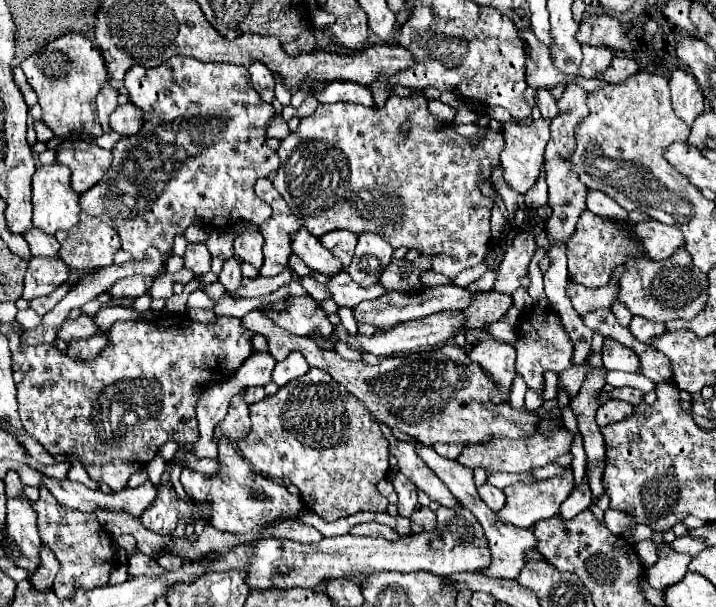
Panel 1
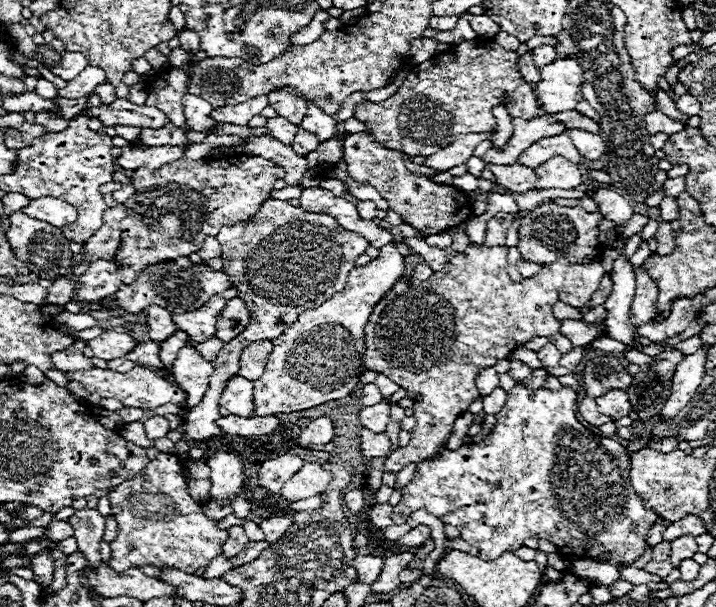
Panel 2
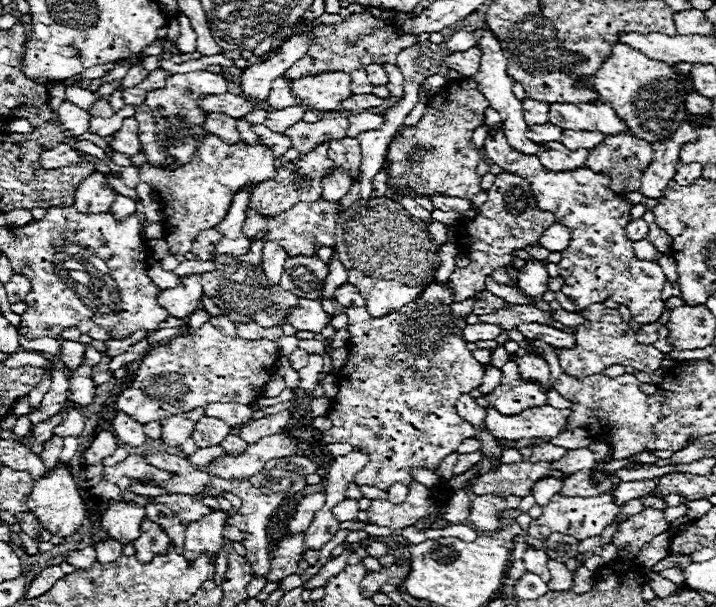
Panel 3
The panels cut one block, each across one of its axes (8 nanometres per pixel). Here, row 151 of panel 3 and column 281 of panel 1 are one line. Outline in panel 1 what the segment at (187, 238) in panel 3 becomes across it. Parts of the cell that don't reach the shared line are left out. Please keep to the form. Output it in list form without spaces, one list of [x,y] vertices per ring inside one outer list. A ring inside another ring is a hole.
[[[260,178],[256,182],[256,196],[260,196],[266,204],[272,206],[272,216],[260,224],[260,234],[264,236],[264,266],[260,268],[260,276],[276,276],[288,266],[290,250],[290,234],[300,228],[298,218],[292,218],[286,202],[274,190],[268,178]]]

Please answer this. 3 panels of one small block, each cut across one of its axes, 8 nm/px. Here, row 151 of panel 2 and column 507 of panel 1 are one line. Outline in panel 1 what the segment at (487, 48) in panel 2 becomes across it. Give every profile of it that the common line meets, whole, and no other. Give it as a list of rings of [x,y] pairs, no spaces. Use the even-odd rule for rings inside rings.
[[[258,310],[248,312],[242,318],[242,324],[248,330],[260,332],[268,338],[268,348],[276,360],[284,360],[292,350],[302,352],[310,366],[326,370],[350,394],[362,400],[376,420],[390,428],[398,428],[428,446],[434,446],[436,442],[466,446],[470,442],[488,442],[488,438],[524,438],[524,434],[532,434],[532,430],[538,428],[540,416],[526,406],[514,408],[510,400],[500,402],[500,406],[490,402],[492,390],[496,390],[496,386],[456,344],[446,344],[416,354],[382,358],[380,364],[370,366],[364,362],[348,362],[334,350],[322,350],[308,338],[292,336],[264,318]]]

